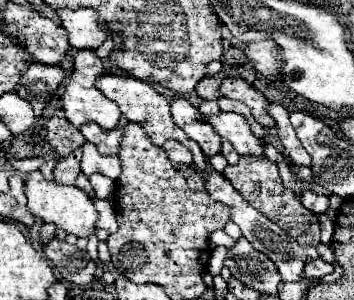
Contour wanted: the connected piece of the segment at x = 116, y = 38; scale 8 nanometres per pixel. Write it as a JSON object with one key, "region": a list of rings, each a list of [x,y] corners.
{"region":[[[114,34],[112,38],[106,38],[104,44],[96,50],[96,54],[102,58],[102,60],[108,60],[108,54],[112,50],[120,50],[120,34]]]}

